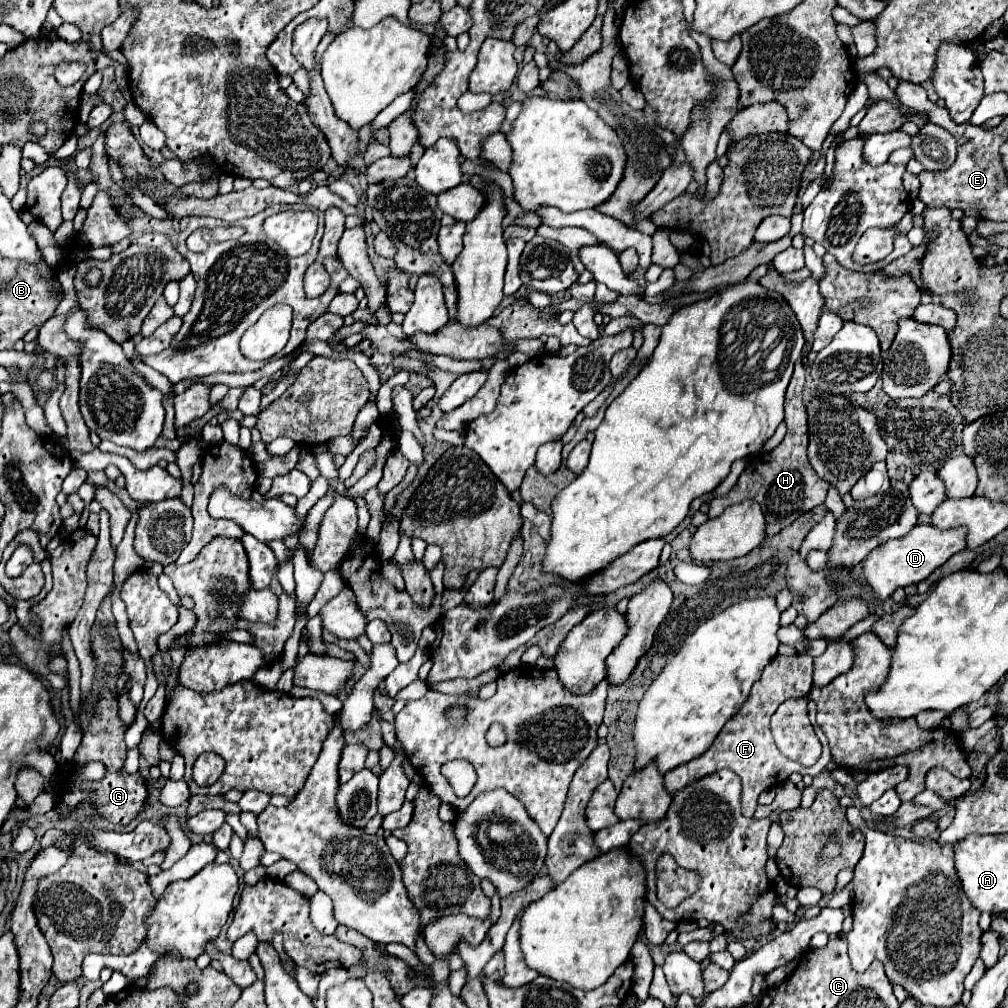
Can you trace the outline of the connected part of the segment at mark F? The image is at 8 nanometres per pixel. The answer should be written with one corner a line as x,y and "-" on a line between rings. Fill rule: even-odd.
794,654
794,656
776,656
762,672
762,678
752,686
752,692
750,692
750,698
746,700
746,704
736,712
736,716
732,716
726,726
720,730
720,734
716,736
714,744
698,758
682,764
682,766
676,766
672,768
670,772
666,772
664,776
664,786
670,794
674,794
676,790
684,788
686,784
706,776
706,774
712,774
720,768
730,768
734,770
740,778
742,778
742,814
752,818
754,812
756,812
756,800
760,796
760,792
768,790
768,788
774,788
776,784
782,784
788,780
788,776
792,772
798,772
798,774
808,774
808,776
818,776
826,764
830,762
830,748
829,742
822,729
816,723
816,702
811,700
808,702
808,716
813,724
814,731
820,740
822,745
822,754
810,768
802,766
802,764
796,764
792,760
788,760
786,756
780,756
778,748
774,746
774,740
772,740
772,734
770,734
770,716
776,712
776,708
788,700
788,698
798,698
798,696
806,696
812,688
812,672
814,672
814,660
812,656
808,654

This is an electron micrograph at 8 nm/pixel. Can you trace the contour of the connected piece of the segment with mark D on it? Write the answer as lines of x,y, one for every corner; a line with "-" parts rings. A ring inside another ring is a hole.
918,524
904,538
888,540
882,546
874,548
864,560
864,578
868,586
874,590
874,594
880,600
884,600
896,588
904,588
910,584
918,584
920,580
926,580
950,556
964,550
966,548
964,536
966,536
966,528
950,528
950,530
938,528
936,530
936,526
932,524

